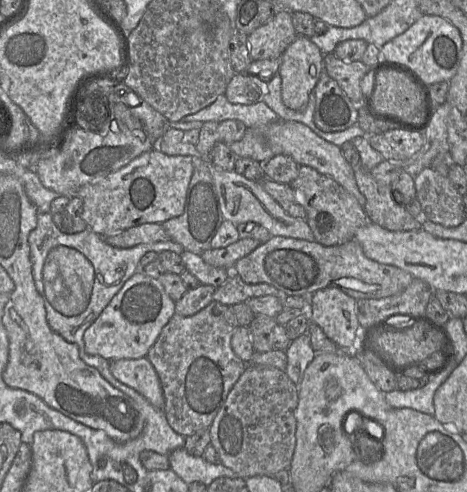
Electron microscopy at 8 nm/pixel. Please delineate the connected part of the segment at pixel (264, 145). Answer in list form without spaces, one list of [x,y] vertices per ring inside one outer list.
[[[280,119],[264,127],[248,128],[240,141],[228,145],[238,157],[250,158],[260,163],[265,163],[279,154],[287,155],[300,166],[310,166],[331,177],[353,194],[362,206],[365,205],[366,199],[357,186],[354,169],[345,159],[341,147],[319,137],[301,122]]]

